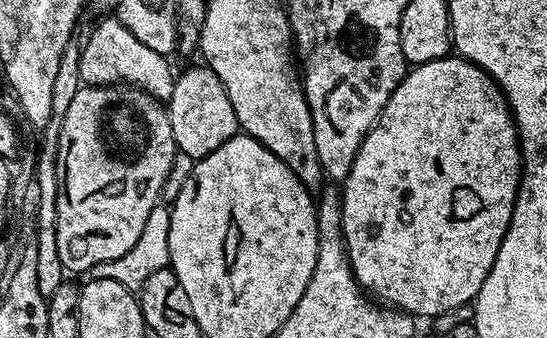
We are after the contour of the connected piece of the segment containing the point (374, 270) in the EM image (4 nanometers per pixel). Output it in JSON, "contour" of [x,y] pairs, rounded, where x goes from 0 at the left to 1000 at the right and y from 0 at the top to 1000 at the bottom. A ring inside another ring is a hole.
{"contour":[[[843,169],[782,180],[744,207],[733,251],[717,275],[709,311],[702,311],[695,346],[684,361],[682,382],[665,405],[651,453],[651,476],[644,476],[644,500],[633,515],[622,553],[625,698],[633,716],[633,754],[640,766],[640,793],[647,799],[647,828],[654,834],[664,864],[675,867],[686,888],[759,938],[770,932],[799,938],[830,926],[835,908],[845,908],[850,896],[865,899],[874,882],[874,858],[885,843],[907,772],[907,749],[914,749],[914,725],[932,672],[952,527],[954,441],[947,429],[947,382],[940,370],[923,281],[892,213]],[[777,447],[808,447],[808,459],[771,459]]]}

